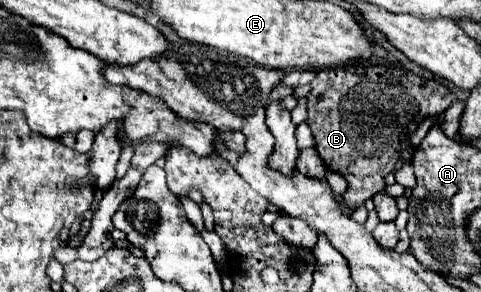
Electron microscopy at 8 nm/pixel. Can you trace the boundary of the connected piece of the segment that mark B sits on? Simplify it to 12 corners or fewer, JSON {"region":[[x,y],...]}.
{"region":[[405,68],[319,70],[315,150],[355,210],[455,94]]}

